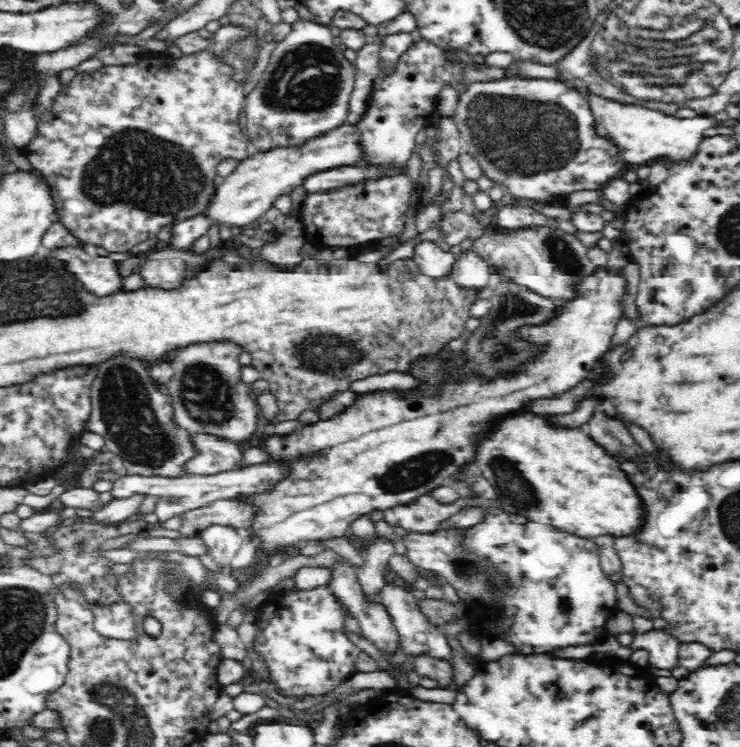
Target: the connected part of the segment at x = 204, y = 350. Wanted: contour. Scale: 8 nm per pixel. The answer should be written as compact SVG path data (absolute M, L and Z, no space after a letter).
M213 339L186 346L176 352L172 360L174 376L166 384L172 400L175 421L191 435L202 433L230 439L241 445L254 437L258 424L257 400L250 398L251 385L242 382L242 365L238 356L243 346L234 344L230 339Z

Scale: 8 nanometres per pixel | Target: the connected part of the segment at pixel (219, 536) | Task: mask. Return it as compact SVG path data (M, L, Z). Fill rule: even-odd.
M212 525L205 528L200 537L206 547L206 554L210 554L215 564L223 568L225 573L230 572L233 568L234 555L244 541L241 533L236 532L236 529L230 526Z

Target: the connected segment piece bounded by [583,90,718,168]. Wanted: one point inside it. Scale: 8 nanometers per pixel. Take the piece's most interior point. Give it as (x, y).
(642, 136)

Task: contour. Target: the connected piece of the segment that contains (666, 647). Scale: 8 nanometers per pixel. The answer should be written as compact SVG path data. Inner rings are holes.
M651 629L644 634L637 634L630 644L633 651L643 649L649 653L648 668L669 671L680 666L680 646L677 638L672 637L666 631L655 629Z

